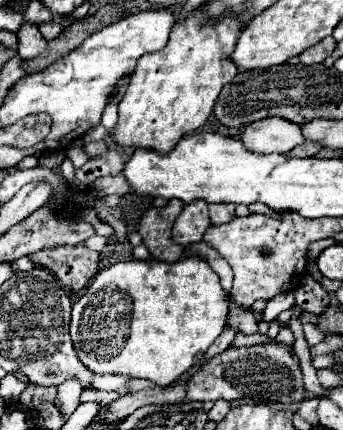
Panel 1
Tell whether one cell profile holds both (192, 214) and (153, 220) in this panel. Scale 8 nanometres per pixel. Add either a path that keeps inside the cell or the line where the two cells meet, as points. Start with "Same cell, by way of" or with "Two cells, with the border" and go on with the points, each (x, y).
Two cells, with the border (184, 204), (183, 211), (179, 214), (179, 217), (175, 220), (175, 223), (173, 224), (171, 236), (177, 244), (180, 244), (182, 247), (186, 249)

